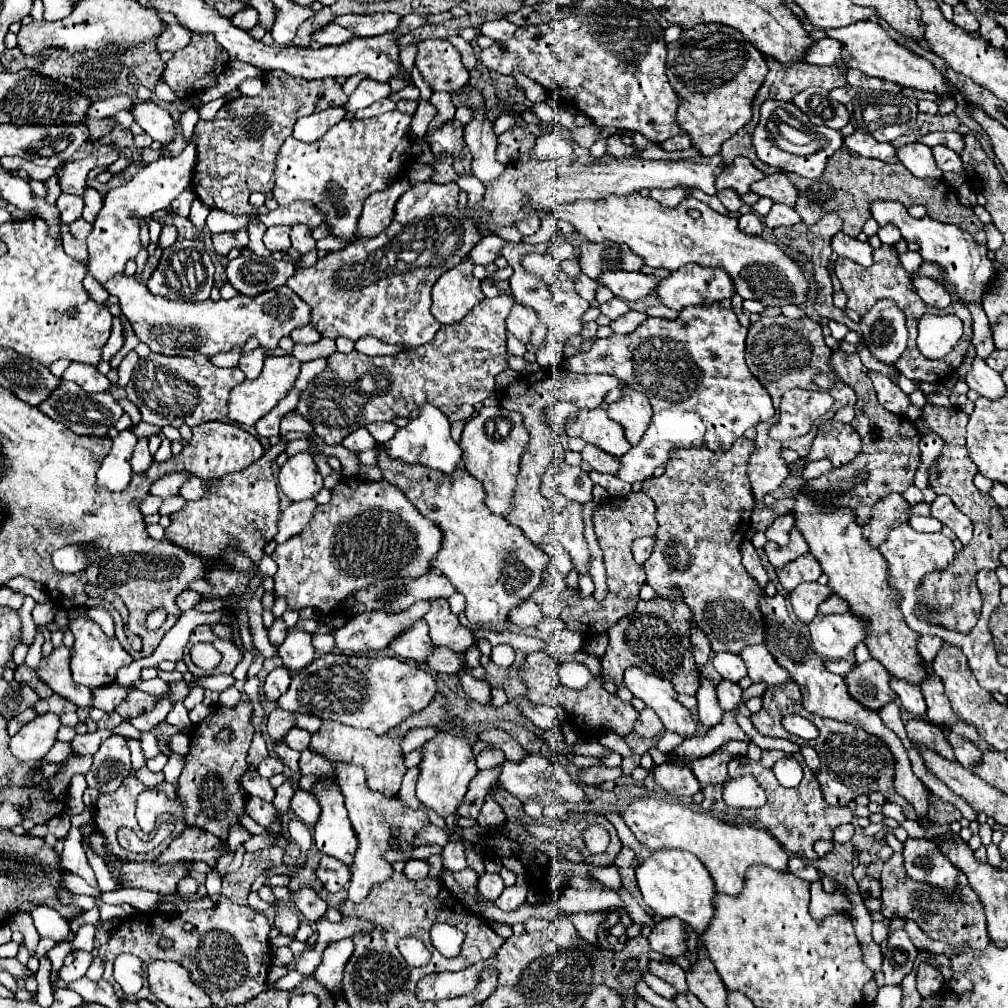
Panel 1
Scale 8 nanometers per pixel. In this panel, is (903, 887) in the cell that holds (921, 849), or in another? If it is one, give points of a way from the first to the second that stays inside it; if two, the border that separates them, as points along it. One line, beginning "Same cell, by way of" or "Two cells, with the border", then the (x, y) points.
Two cells, with the border (902, 854), (904, 856), (904, 869), (907, 876), (911, 880), (923, 881), (934, 887), (934, 889), (939, 889), (944, 901), (949, 906), (955, 907)

